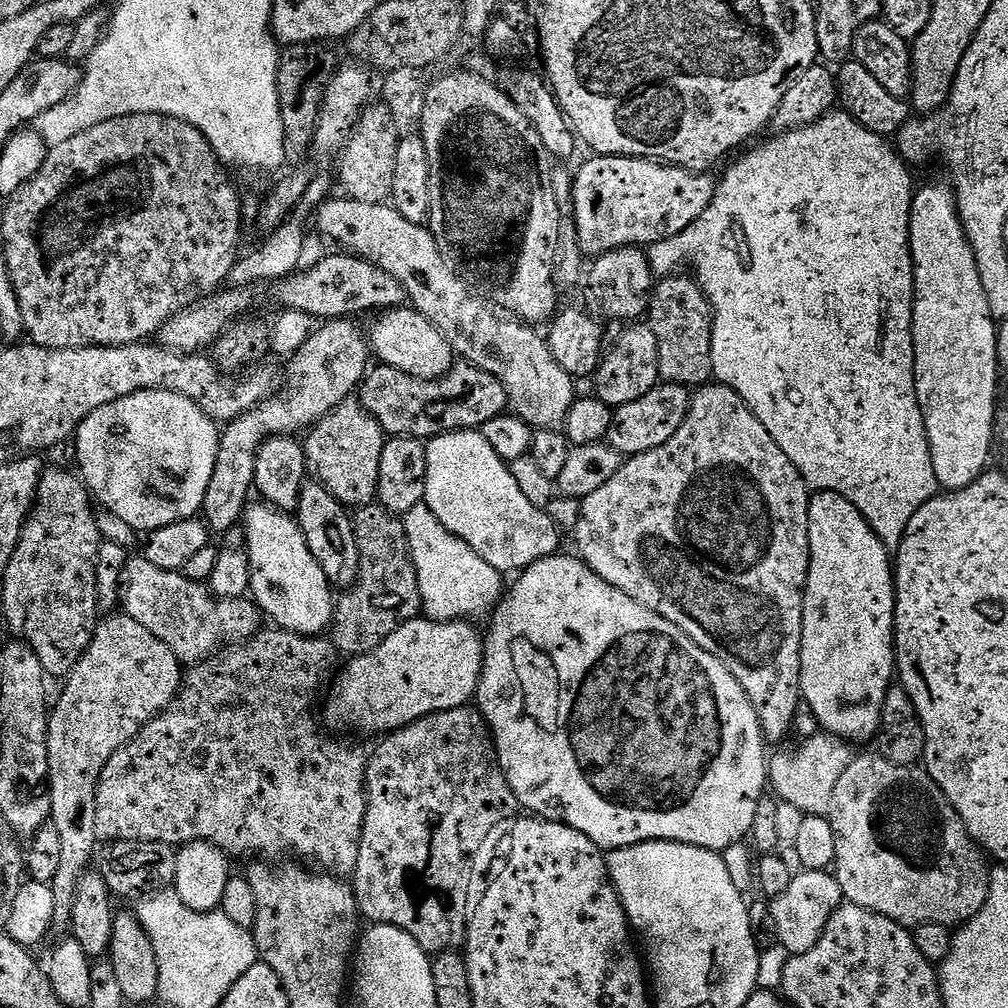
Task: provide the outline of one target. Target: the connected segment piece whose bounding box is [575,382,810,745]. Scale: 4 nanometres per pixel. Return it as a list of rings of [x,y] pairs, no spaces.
[[[717,382],[701,387],[697,392],[700,393],[692,396],[688,417],[684,419],[674,438],[670,438],[670,442],[621,463],[618,474],[610,478],[610,482],[606,482],[602,490],[594,490],[594,494],[582,501],[579,505],[580,517],[576,520],[575,551],[579,559],[588,564],[594,574],[598,574],[598,578],[610,582],[610,586],[622,590],[622,594],[649,608],[653,617],[661,616],[662,619],[669,620],[664,622],[672,628],[682,630],[698,647],[714,654],[714,658],[723,662],[730,674],[734,674],[742,690],[746,690],[750,702],[756,708],[764,739],[772,745],[787,738],[800,708],[802,712],[800,671],[804,591],[808,588],[810,570],[810,489],[804,481],[804,475],[794,466],[794,462],[790,462],[790,458],[786,458],[781,447],[770,436],[770,431],[762,426],[762,422],[755,417],[738,393]]]

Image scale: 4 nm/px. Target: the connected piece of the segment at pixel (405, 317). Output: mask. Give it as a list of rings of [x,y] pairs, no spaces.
[[[393,308],[377,315],[375,320],[376,325],[370,331],[370,348],[380,364],[402,370],[419,380],[437,380],[439,376],[453,371],[454,353],[448,345],[448,339],[426,318],[422,318],[415,308]]]

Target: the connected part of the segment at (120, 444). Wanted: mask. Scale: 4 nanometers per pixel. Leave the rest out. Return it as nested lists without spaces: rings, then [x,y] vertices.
[[[161,388],[135,392],[99,408],[80,423],[74,437],[76,456],[80,459],[79,475],[89,493],[97,501],[100,499],[126,527],[151,534],[162,526],[201,515],[216,469],[221,435],[216,421],[190,398]]]

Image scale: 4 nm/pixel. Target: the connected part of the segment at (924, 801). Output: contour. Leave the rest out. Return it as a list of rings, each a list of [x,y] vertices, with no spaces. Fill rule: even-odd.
[[[876,754],[876,756],[857,755],[851,766],[846,770],[846,774],[842,774],[842,778],[838,778],[838,786],[834,788],[834,802],[832,803],[830,819],[834,826],[834,846],[836,847],[834,875],[838,886],[842,886],[842,894],[847,903],[862,906],[874,914],[887,915],[894,922],[903,924],[909,930],[915,930],[924,924],[941,924],[952,930],[957,926],[967,924],[969,920],[973,920],[986,906],[988,895],[992,892],[993,873],[990,868],[988,872],[989,861],[980,845],[973,840],[971,834],[966,830],[962,818],[956,812],[956,807],[949,802],[942,789],[932,781],[927,771],[921,770],[919,767],[903,768],[894,762],[890,762],[883,754]],[[888,900],[905,900],[908,903],[908,909],[888,909]]]

